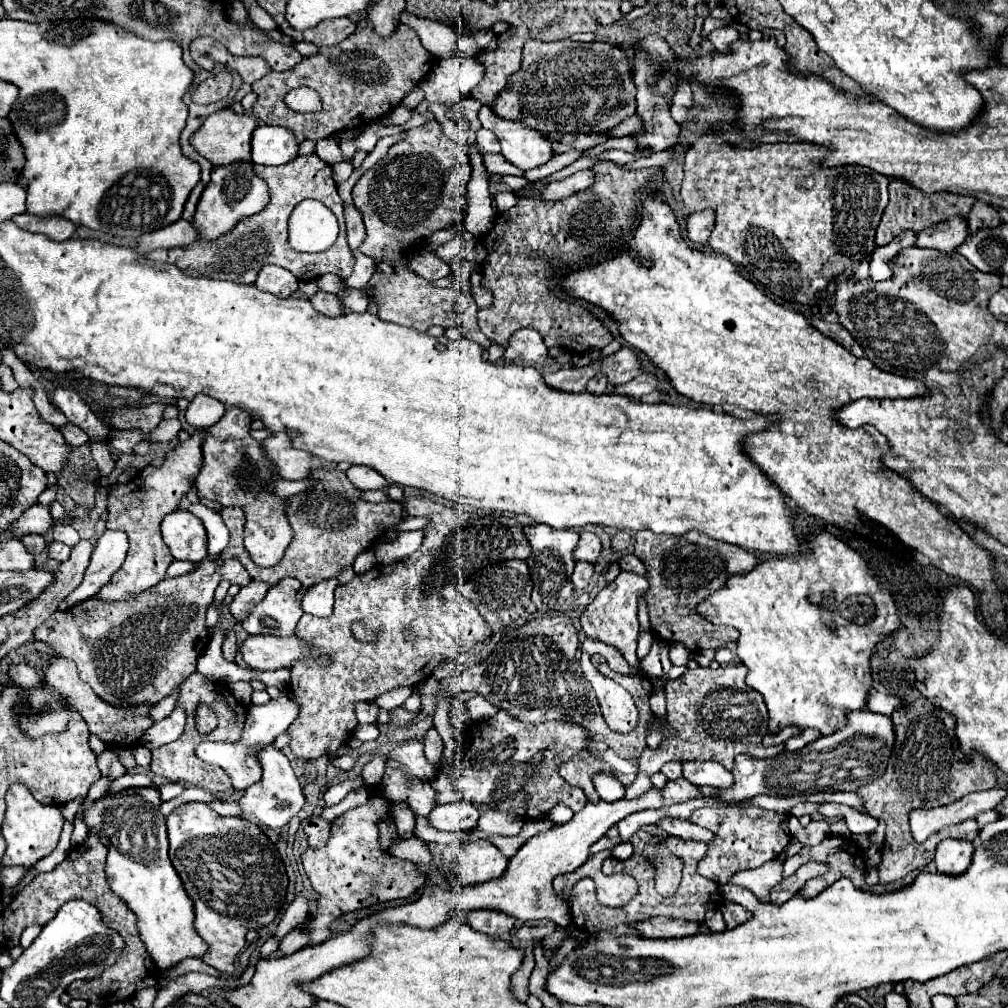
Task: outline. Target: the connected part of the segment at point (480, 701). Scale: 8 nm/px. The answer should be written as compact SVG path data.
M476 696L476 698L472 698L472 700L466 700L464 706L466 706L466 714L468 714L472 720L484 720L484 718L490 718L492 714L498 712L492 704L484 702L484 698L480 698L480 696Z

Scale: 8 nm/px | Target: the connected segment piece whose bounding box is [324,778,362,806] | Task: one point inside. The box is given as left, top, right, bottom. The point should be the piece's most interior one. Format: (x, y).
(336, 792)

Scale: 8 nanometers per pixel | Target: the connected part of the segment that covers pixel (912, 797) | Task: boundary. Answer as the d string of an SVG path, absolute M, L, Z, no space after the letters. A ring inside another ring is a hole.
M916 700L910 704L910 708L896 710L892 714L892 722L896 728L896 744L888 760L888 770L884 776L858 790L870 816L886 822L882 864L878 868L880 884L902 880L908 872L924 870L932 862L932 854L928 854L928 850L924 848L918 848L918 844L912 840L910 826L906 824L906 814L910 810L946 806L964 798L970 792L994 788L998 782L992 766L980 754L972 752L972 756L966 756L960 750L960 742L954 732L956 718L932 706L932 702Z

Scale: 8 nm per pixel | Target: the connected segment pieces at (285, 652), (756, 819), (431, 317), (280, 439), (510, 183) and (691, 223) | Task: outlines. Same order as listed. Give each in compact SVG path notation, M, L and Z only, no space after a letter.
M248 636L240 646L240 654L252 670L278 670L294 666L296 660L310 654L310 646L296 636Z
M716 806L716 808L698 808L690 814L690 822L708 828L714 834L714 840L708 842L706 856L698 862L698 872L704 878L714 880L724 886L736 872L758 868L768 860L778 858L786 844L790 842L788 814L778 814L758 806Z
M430 120L420 128L406 130L406 136L390 146L386 156L356 182L352 198L366 226L360 252L376 260L376 272L366 292L378 302L380 320L404 324L418 332L426 332L430 326L442 326L446 330L460 324L454 312L454 288L432 286L428 280L410 272L406 262L432 232L464 220L470 174L468 148L456 144L442 132L436 120Z
M284 432L272 434L270 438L262 440L260 444L280 478L284 478L284 480L308 478L310 468L312 468L312 456L302 454L302 450L292 448L292 444L288 442L288 434L284 434Z
M502 174L500 178L502 178L502 182L504 182L508 188L512 188L512 190L522 190L522 188L534 184L534 182L530 182L528 178L524 178L524 176L506 176L506 174Z
M702 210L694 212L688 216L688 240L692 244L700 246L710 238L710 232L714 228L714 212L712 210Z

